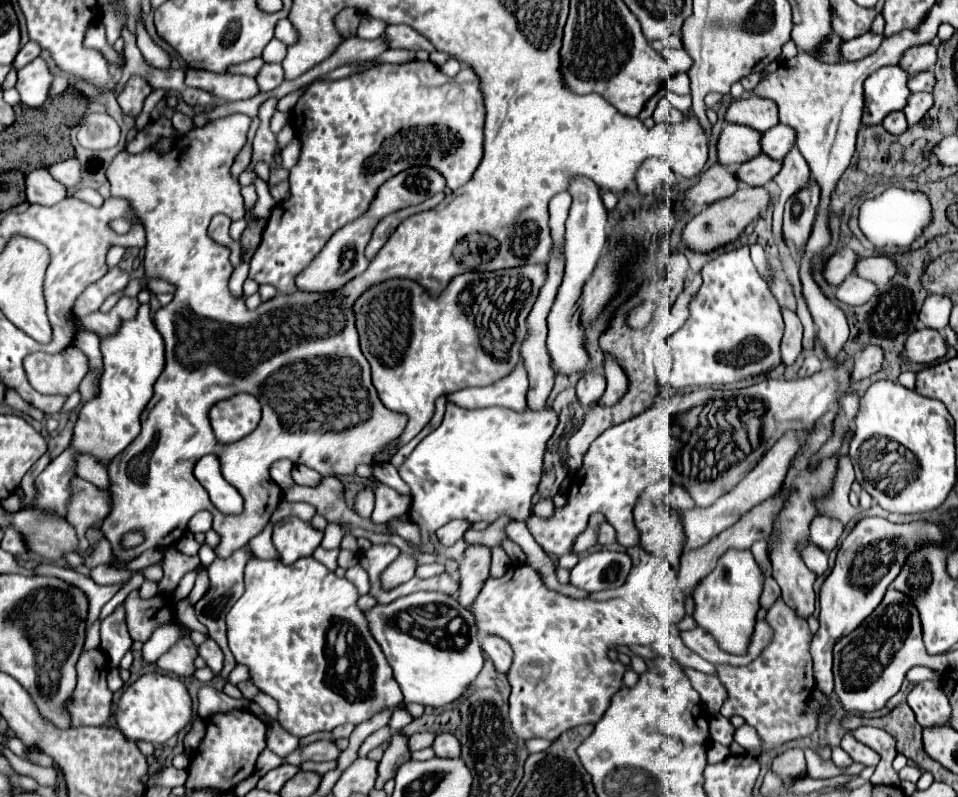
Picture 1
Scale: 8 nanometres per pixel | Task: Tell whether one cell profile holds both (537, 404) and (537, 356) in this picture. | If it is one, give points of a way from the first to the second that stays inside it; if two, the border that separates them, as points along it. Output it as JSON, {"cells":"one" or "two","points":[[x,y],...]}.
{"cells":"one","points":[[538,396]]}

